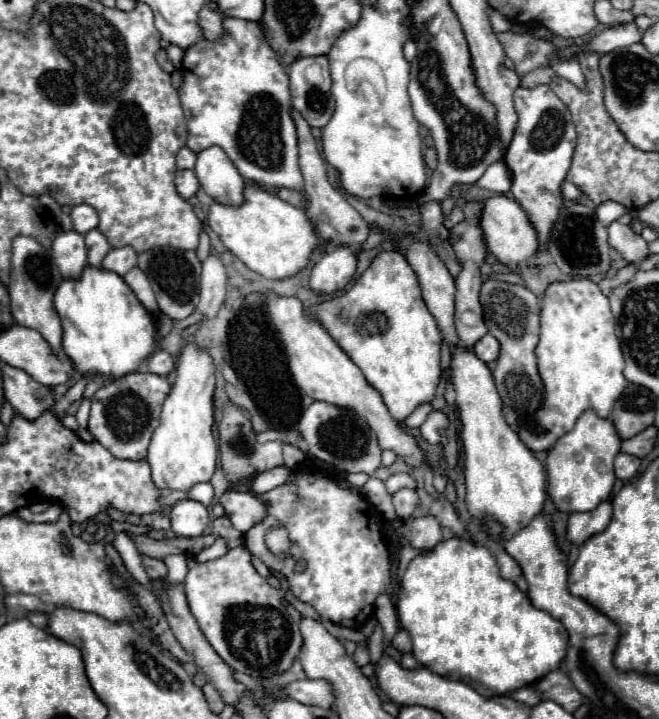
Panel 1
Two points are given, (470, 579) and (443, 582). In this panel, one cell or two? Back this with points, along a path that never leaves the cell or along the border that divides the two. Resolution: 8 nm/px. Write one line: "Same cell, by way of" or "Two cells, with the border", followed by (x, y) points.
Same cell, by way of (456, 577)

